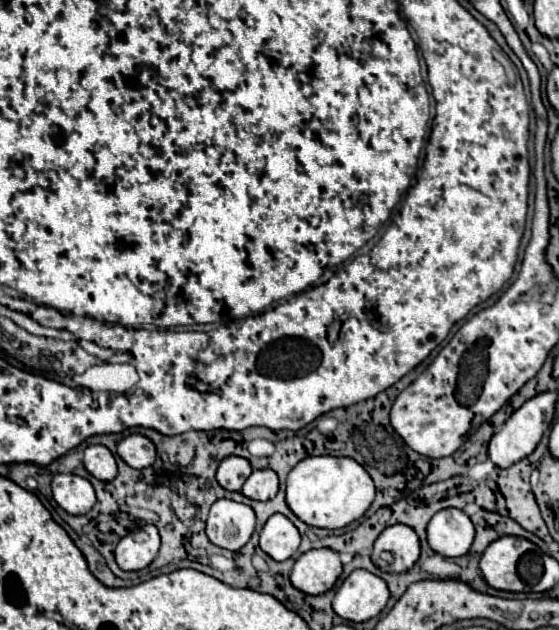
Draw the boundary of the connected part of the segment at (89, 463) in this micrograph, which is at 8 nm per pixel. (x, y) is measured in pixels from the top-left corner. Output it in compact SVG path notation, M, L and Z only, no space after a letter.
M102 444L88 446L84 450L84 466L98 480L108 480L110 482L116 476L116 460L114 460L112 452Z

